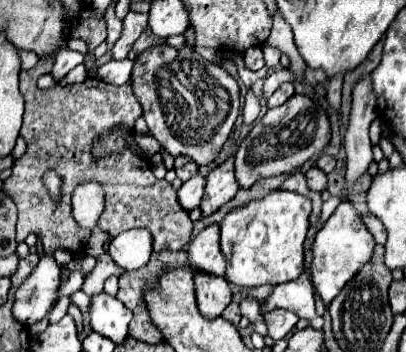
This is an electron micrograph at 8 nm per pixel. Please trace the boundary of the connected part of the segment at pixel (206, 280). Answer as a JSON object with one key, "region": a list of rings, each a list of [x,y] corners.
{"region":[[[195,272],[193,276],[195,276],[195,292],[201,314],[207,320],[219,318],[233,298],[227,280],[217,276],[205,276],[201,272]]]}

